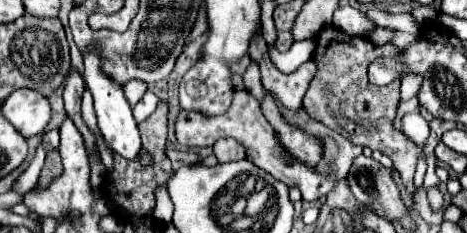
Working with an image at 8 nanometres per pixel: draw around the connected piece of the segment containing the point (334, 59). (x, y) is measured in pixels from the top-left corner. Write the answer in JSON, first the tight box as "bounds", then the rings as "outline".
{"bounds":[303,27,421,195],"outline":[[[325,27],[317,37],[317,49],[315,49],[315,63],[317,73],[303,97],[305,111],[325,123],[329,129],[337,131],[339,135],[347,137],[355,145],[377,149],[391,157],[395,171],[399,171],[405,187],[413,195],[417,189],[413,185],[413,175],[417,167],[417,159],[421,157],[421,149],[409,141],[403,133],[397,133],[393,127],[397,103],[399,103],[399,81],[377,87],[367,81],[367,67],[373,59],[381,55],[397,55],[397,49],[393,45],[375,45],[365,37],[351,37],[337,27]]]}

